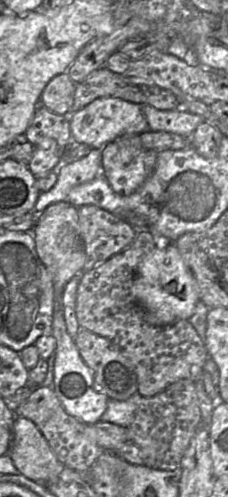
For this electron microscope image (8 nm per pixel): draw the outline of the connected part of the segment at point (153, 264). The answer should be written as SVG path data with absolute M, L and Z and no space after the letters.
M174 244L155 248L141 261L133 284L134 295L145 311L145 320L154 326L166 326L189 320L199 301L199 289L191 269Z

